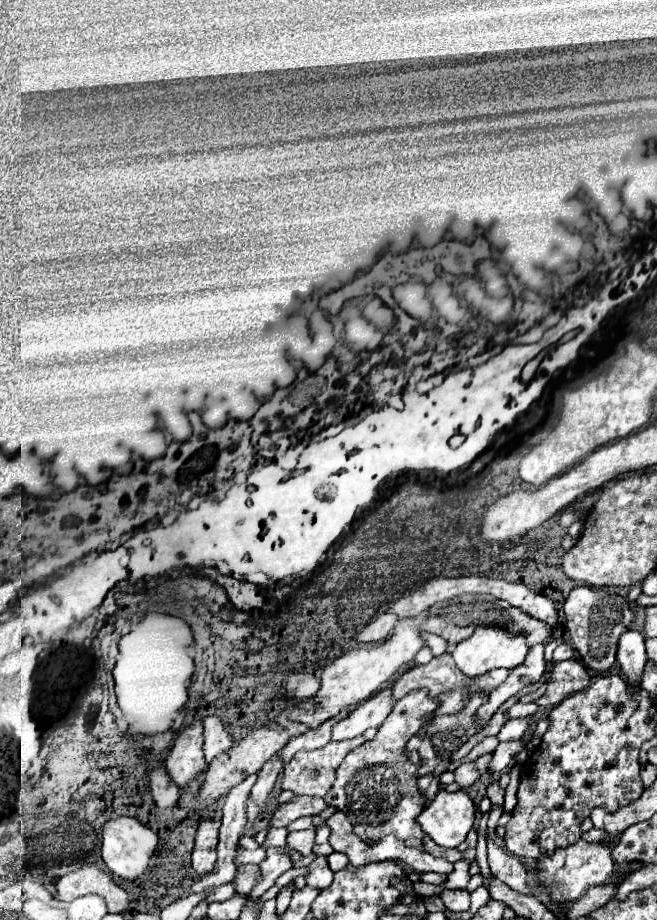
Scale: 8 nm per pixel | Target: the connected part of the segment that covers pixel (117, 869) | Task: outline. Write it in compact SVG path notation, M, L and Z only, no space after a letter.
M121 816L121 818L109 820L103 826L101 856L103 856L105 864L107 864L107 868L111 870L111 874L115 874L115 876L119 876L123 880L137 880L137 878L141 878L145 874L145 870L149 866L149 860L155 854L157 842L159 842L159 836L153 830L149 830L147 826L143 826L135 818Z

